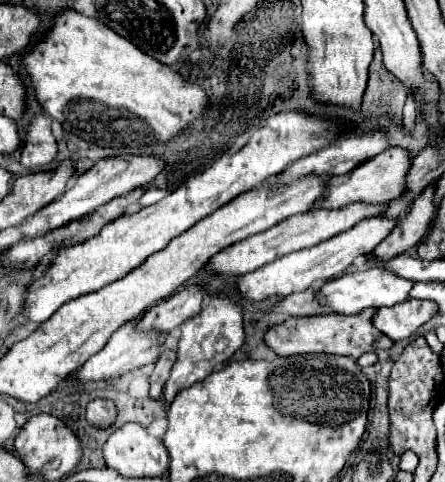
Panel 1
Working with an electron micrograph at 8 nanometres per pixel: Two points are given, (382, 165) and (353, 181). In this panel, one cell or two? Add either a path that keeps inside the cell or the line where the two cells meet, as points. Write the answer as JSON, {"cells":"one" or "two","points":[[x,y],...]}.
{"cells":"one","points":[[369,181]]}

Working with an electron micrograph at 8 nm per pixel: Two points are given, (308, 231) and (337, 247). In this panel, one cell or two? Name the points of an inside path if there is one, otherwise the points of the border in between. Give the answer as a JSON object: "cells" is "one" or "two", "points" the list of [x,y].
{"cells":"two","points":[[279,258],[283,258],[298,250],[317,246],[320,242],[324,242],[324,240],[331,240],[340,232],[349,230],[352,226],[365,219]]}

